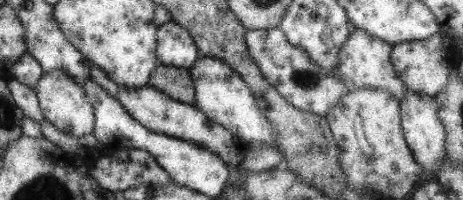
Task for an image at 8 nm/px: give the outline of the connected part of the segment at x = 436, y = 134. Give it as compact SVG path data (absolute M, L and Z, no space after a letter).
M407 92L399 101L406 143L423 172L436 172L446 158L446 130L423 96Z

